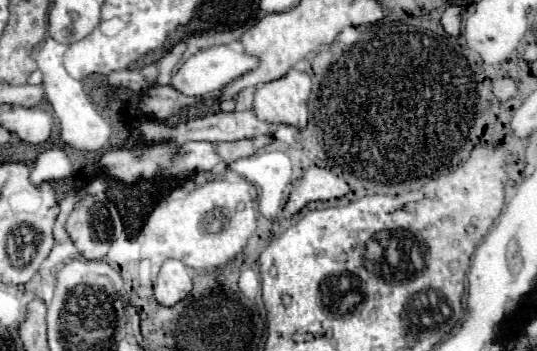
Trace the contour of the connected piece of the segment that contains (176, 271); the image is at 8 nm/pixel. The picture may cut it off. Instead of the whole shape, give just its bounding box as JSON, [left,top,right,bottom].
[153,259,193,307]

